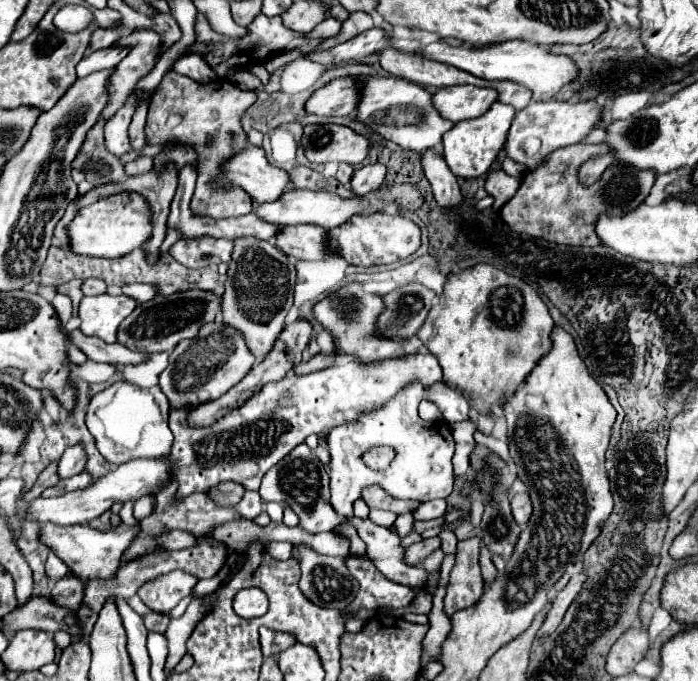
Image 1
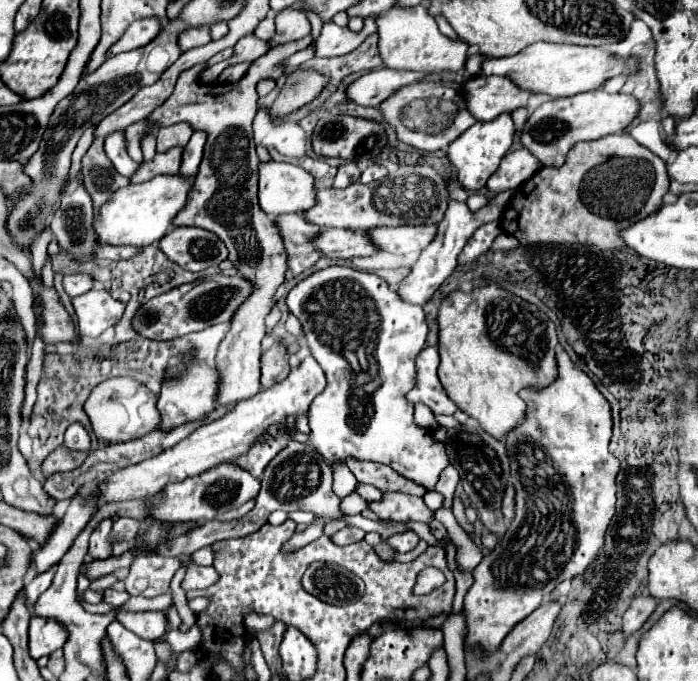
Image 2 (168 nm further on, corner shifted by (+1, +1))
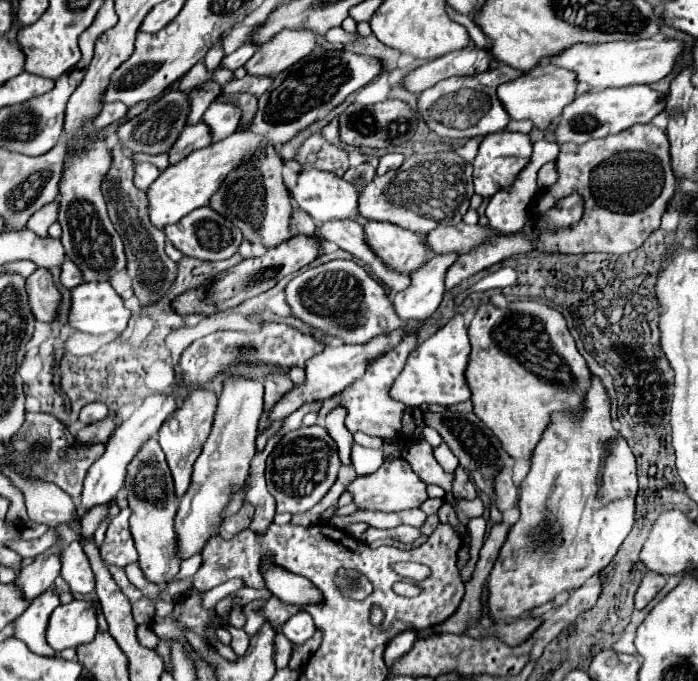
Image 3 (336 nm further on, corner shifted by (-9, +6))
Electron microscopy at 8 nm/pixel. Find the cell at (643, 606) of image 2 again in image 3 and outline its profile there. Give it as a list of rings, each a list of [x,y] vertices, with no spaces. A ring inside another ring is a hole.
[[[648,572],[644,578],[642,578],[642,584],[636,592],[636,608],[644,608],[666,584],[666,576],[658,574],[658,572]]]

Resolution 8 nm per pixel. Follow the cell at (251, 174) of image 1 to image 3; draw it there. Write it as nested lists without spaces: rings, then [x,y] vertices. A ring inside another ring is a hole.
[[[304,168],[298,176],[296,188],[292,190],[292,198],[296,200],[296,204],[304,212],[308,212],[316,222],[362,218],[362,214],[358,212],[358,196],[360,196],[360,190],[354,184],[350,184],[344,178],[338,178],[330,172],[316,170],[316,168]]]

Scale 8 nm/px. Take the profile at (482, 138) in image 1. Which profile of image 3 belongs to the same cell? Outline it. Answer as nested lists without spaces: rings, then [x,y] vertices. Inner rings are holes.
[[[520,132],[488,134],[482,140],[478,156],[474,160],[474,188],[476,188],[476,194],[480,194],[482,198],[490,198],[498,190],[512,186],[514,180],[518,178],[518,174],[530,162],[530,156],[532,156],[532,142],[530,142],[528,134],[520,134]]]

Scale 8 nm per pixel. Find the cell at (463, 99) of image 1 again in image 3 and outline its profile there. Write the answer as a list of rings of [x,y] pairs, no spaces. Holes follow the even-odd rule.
[[[553,63],[538,66],[526,72],[522,78],[512,84],[502,84],[498,88],[498,96],[506,106],[506,112],[514,120],[530,120],[538,130],[546,130],[554,118],[558,118],[574,98],[576,98],[576,74],[572,70],[560,68]]]

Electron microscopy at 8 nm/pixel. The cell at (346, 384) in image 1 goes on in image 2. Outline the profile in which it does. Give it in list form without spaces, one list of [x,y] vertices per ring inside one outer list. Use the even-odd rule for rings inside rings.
[[[292,415],[276,425],[270,425],[246,453],[242,453],[240,457],[234,457],[226,463],[238,465],[238,467],[246,469],[248,473],[252,473],[256,479],[260,479],[264,469],[268,467],[268,463],[292,441],[292,433],[296,431],[296,419],[298,419],[298,415]]]

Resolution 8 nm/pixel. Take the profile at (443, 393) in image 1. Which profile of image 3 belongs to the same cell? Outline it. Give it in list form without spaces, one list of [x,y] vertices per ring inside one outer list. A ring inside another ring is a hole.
[[[458,312],[446,326],[442,326],[436,334],[424,340],[408,356],[404,370],[400,372],[400,376],[394,380],[390,388],[390,396],[406,406],[420,406],[420,404],[450,406],[450,404],[466,402],[472,396],[464,378],[468,358],[470,358],[470,340],[464,326],[464,318]]]

